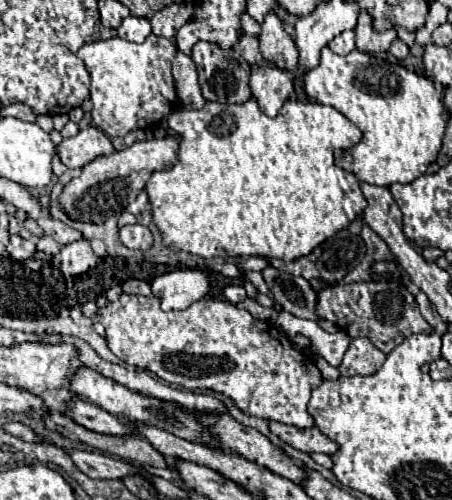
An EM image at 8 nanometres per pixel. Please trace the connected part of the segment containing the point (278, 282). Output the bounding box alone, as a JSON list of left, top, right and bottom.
[261,267,337,333]

